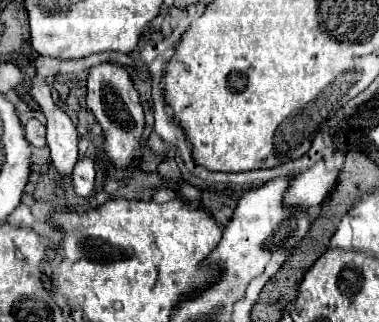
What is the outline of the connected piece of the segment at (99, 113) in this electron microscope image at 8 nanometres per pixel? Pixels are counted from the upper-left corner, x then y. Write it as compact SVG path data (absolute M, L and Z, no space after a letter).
M112 62L92 66L88 70L88 106L104 130L104 138L106 138L104 148L108 158L116 166L130 164L132 156L140 146L138 140L144 130L144 114L140 106L140 96L134 90L128 72L122 66L116 66Z

